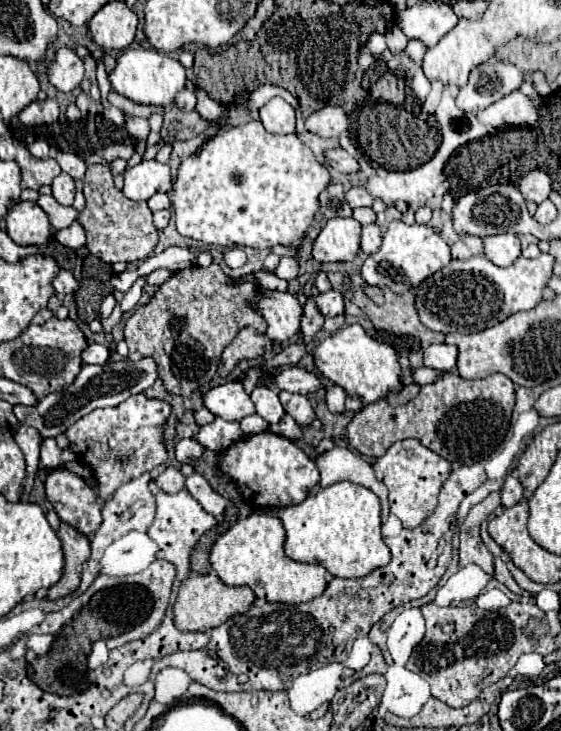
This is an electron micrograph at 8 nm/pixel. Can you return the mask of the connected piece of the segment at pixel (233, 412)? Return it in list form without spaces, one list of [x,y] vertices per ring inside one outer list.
[[[226,382],[204,394],[204,406],[224,420],[242,420],[254,414],[254,404],[240,382]]]

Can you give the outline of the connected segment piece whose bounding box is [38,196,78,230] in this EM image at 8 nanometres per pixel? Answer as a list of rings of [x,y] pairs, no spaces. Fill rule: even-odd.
[[[40,196],[38,198],[38,206],[46,212],[46,216],[48,216],[48,220],[50,220],[54,230],[68,228],[78,218],[78,210],[76,208],[62,206],[52,196]]]

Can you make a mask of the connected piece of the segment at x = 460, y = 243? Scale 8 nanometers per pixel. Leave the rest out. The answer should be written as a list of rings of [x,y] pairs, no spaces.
[[[462,234],[454,244],[452,244],[452,258],[470,258],[470,256],[478,256],[484,254],[484,246],[482,246],[482,238],[478,236],[470,236],[470,234]]]

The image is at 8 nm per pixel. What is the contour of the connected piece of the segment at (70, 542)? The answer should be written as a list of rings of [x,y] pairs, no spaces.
[[[62,522],[60,530],[58,530],[58,538],[62,542],[66,564],[64,564],[62,578],[48,590],[48,598],[52,598],[52,600],[62,598],[78,588],[82,566],[90,558],[90,542],[74,526]]]

